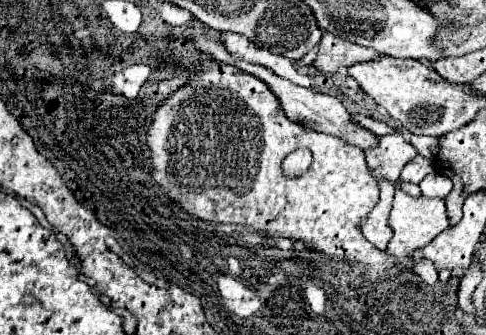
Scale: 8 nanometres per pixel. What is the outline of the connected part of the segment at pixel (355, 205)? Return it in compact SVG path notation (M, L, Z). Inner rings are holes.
M194 65L198 71L190 77L186 87L178 89L164 101L164 105L154 113L152 125L146 133L148 147L152 151L154 181L162 191L192 217L214 223L252 225L258 231L266 231L270 237L314 243L314 249L320 249L326 255L334 255L350 263L362 263L366 267L364 277L368 281L376 283L388 279L394 261L384 251L376 249L360 229L360 221L376 207L380 193L378 181L374 181L374 177L370 177L370 169L366 169L364 151L332 135L302 129L302 125L286 119L278 105L278 97L274 97L270 87L264 81L258 81L258 77L244 73L234 65ZM298 147L308 147L314 161L302 177L286 179L280 163Z

